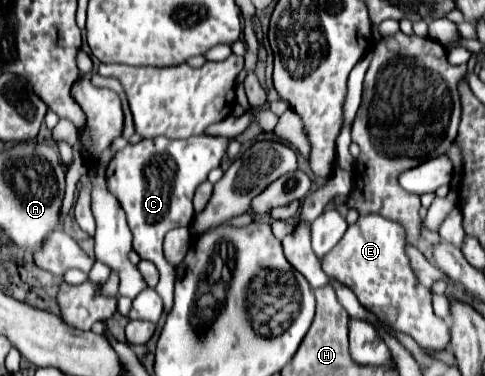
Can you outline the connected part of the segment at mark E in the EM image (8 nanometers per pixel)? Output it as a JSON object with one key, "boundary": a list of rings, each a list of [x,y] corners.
{"boundary":[[[364,215],[364,217],[358,219],[358,223],[348,227],[342,241],[336,245],[336,249],[332,249],[330,253],[326,253],[322,257],[322,269],[324,269],[326,275],[330,275],[330,277],[338,279],[342,285],[350,287],[356,293],[358,301],[368,311],[376,313],[380,317],[380,321],[388,323],[396,331],[408,333],[424,349],[434,351],[434,353],[442,353],[450,345],[450,325],[448,325],[446,319],[440,319],[440,317],[434,315],[432,303],[430,303],[430,289],[426,289],[424,285],[420,285],[416,281],[416,275],[412,273],[412,269],[408,265],[408,257],[404,253],[404,247],[406,247],[404,229],[396,221],[384,219],[380,215]]]}

